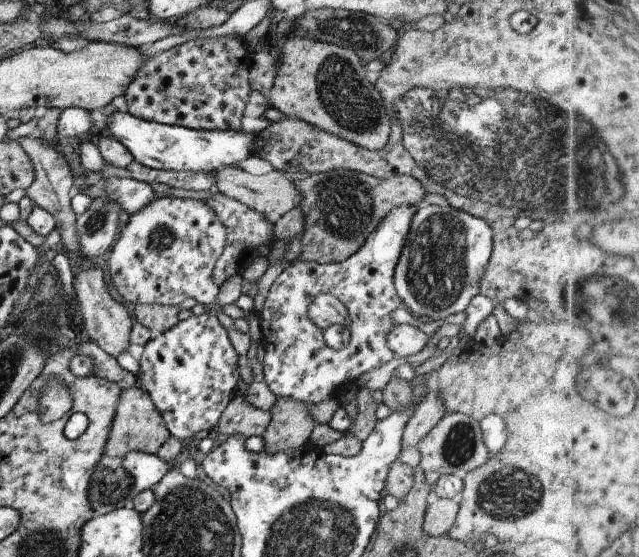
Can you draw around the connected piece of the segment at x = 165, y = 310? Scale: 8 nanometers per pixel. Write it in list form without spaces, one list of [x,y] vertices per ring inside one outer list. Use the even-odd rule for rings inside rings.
[[[157,304],[138,305],[134,309],[135,319],[150,329],[151,339],[175,327],[180,322],[177,318],[179,311],[178,306]]]

